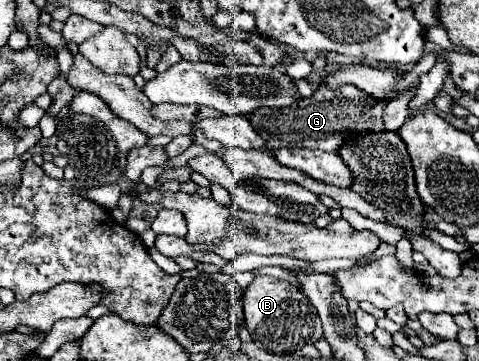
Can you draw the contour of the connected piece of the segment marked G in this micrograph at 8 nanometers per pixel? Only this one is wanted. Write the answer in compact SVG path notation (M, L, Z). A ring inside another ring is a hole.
M323 85L319 87L319 91L307 99L301 99L285 109L257 109L253 113L247 115L247 119L251 121L251 125L257 129L257 133L261 135L261 139L265 141L265 145L269 149L279 149L279 147L293 147L293 145L301 145L301 147L309 147L309 149L323 149L323 151L335 151L337 145L341 143L341 137L349 137L349 133L363 133L363 131L381 131L383 121L381 121L381 113L383 113L385 105L381 103L365 103L363 93L359 93L359 89L353 87L345 87L339 89L337 93L329 93L329 89L325 89Z

